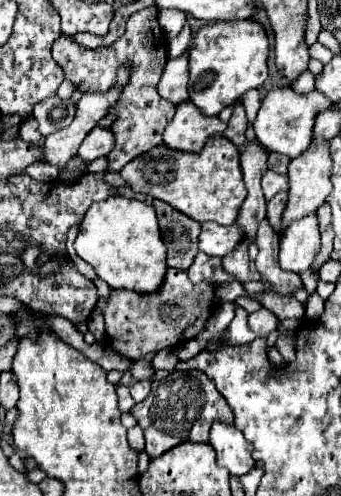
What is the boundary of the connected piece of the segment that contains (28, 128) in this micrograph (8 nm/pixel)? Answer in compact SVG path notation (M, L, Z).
M28 115L28 117L20 123L18 135L20 135L20 139L24 139L26 143L32 143L32 145L42 143L42 135L40 135L40 131L38 131L38 123L36 123L36 119L34 119L32 115Z

